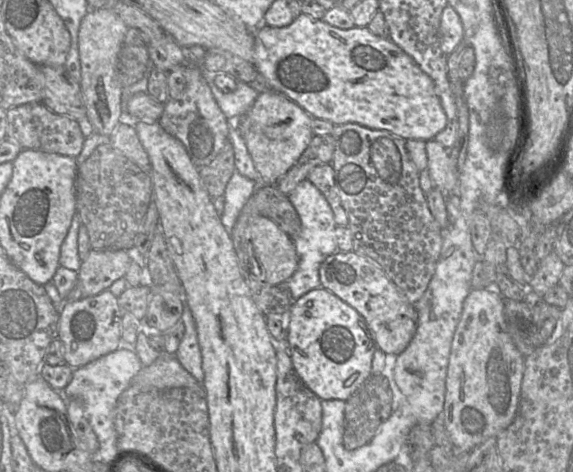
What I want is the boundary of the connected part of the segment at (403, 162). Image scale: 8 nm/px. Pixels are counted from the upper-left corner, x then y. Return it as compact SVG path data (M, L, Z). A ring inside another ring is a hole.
M356 123L334 125L331 133L335 150L331 160L336 192L348 216L353 251L373 259L388 278L415 304L422 298L440 257L442 229L433 217L426 194L420 186L419 171L406 149L406 140L385 130L376 130Z

